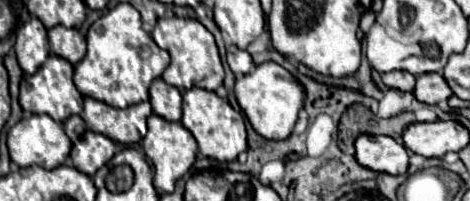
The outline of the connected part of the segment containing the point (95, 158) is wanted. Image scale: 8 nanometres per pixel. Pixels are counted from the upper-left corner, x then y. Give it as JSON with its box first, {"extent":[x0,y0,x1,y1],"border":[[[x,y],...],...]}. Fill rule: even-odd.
{"extent":[71,129,117,177],"border":[[[87,129],[81,135],[81,139],[73,143],[71,163],[73,167],[91,177],[99,167],[103,167],[115,155],[115,151],[117,147],[109,137]]]}

